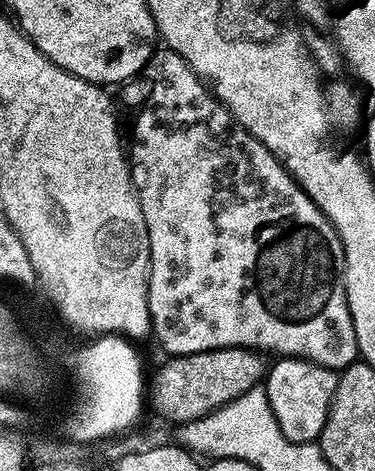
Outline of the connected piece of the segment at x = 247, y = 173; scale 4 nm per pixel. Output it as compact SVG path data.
M157 47L148 59L147 66L127 81L119 92L118 104L122 109L123 123L126 125L126 156L130 161L132 186L140 199L142 218L146 218L148 312L152 316L154 337L156 336L157 342L168 351L167 355L185 356L219 348L250 348L261 354L273 352L273 357L276 358L309 360L318 366L326 366L333 370L345 368L357 359L352 315L344 297L342 272L338 267L336 232L332 228L332 223L322 214L322 210L318 210L318 206L301 190L296 179L282 166L280 159L245 128L234 126L232 111L212 95L212 89L172 48Z

